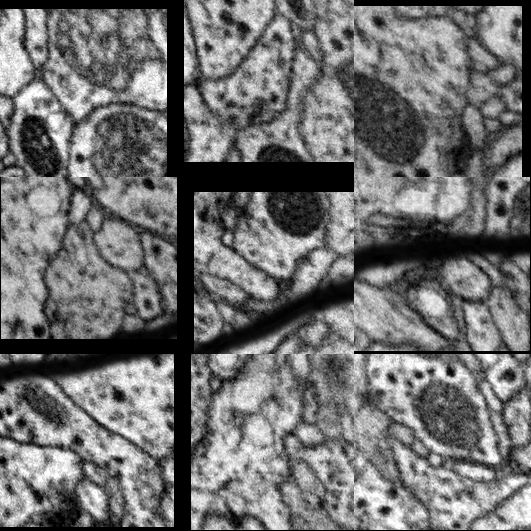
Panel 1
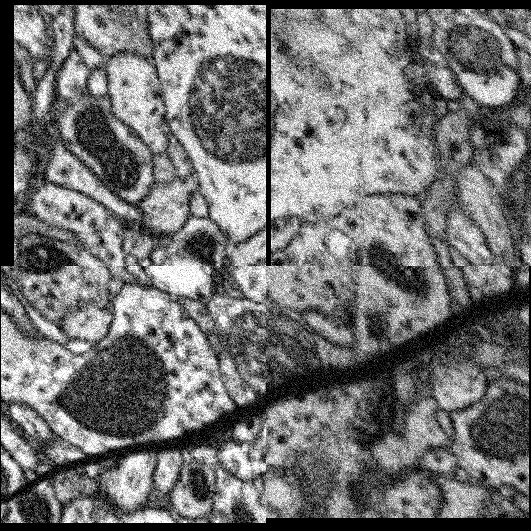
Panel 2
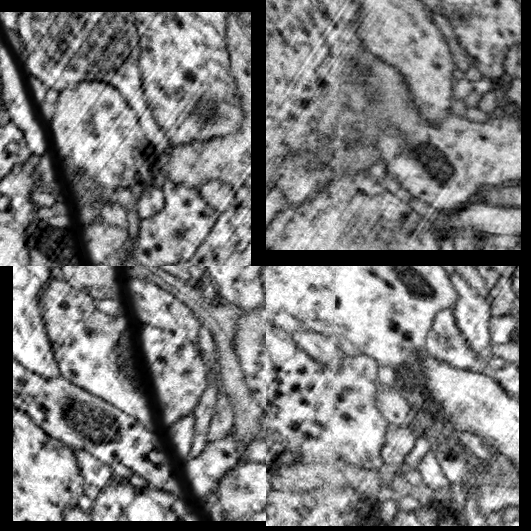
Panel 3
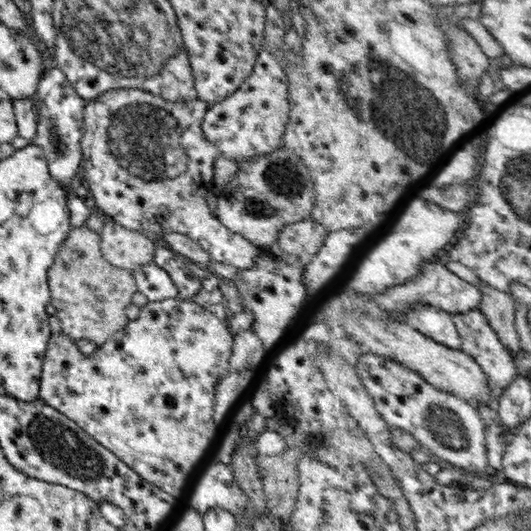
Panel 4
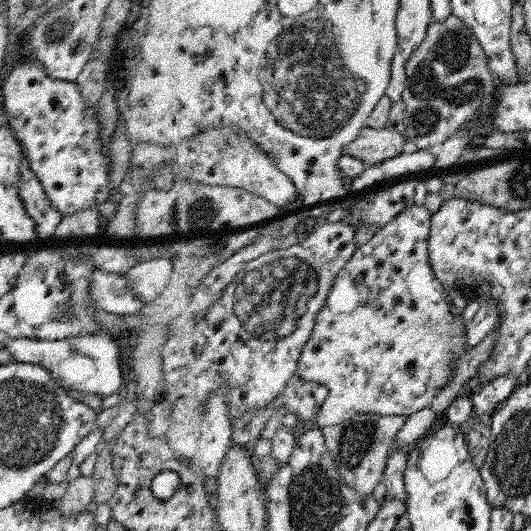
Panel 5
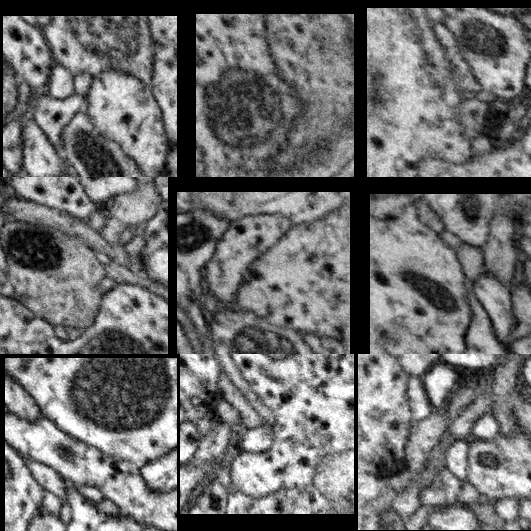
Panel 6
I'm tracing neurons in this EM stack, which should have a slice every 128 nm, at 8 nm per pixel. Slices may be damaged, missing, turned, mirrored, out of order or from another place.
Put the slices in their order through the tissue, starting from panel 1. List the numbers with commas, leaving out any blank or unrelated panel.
1, 4, 3, 6, 2, 5

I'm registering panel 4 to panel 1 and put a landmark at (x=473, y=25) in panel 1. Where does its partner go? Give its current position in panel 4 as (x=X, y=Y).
(x=488, y=12)

